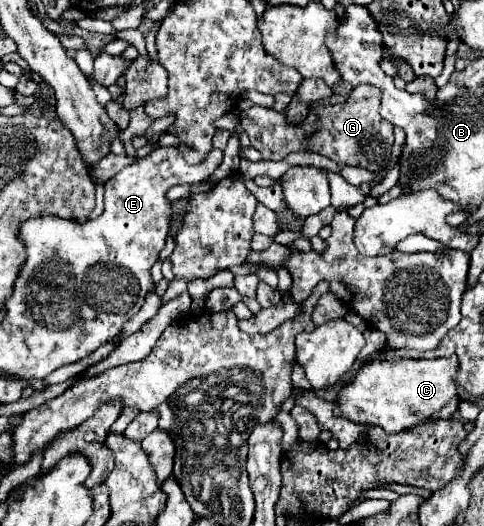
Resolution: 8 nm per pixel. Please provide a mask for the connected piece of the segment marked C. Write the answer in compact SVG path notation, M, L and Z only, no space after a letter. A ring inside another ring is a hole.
M373 359L355 379L343 387L339 395L337 413L365 425L383 427L387 433L399 433L407 427L417 427L427 419L451 419L459 409L461 397L457 393L455 375L459 359Z

